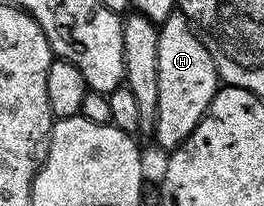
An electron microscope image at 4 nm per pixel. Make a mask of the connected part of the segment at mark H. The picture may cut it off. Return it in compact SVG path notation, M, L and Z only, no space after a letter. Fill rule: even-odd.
M171 16L160 23L157 31L157 117L155 119L156 145L176 148L197 127L211 100L217 95L217 62L192 30L190 19Z

